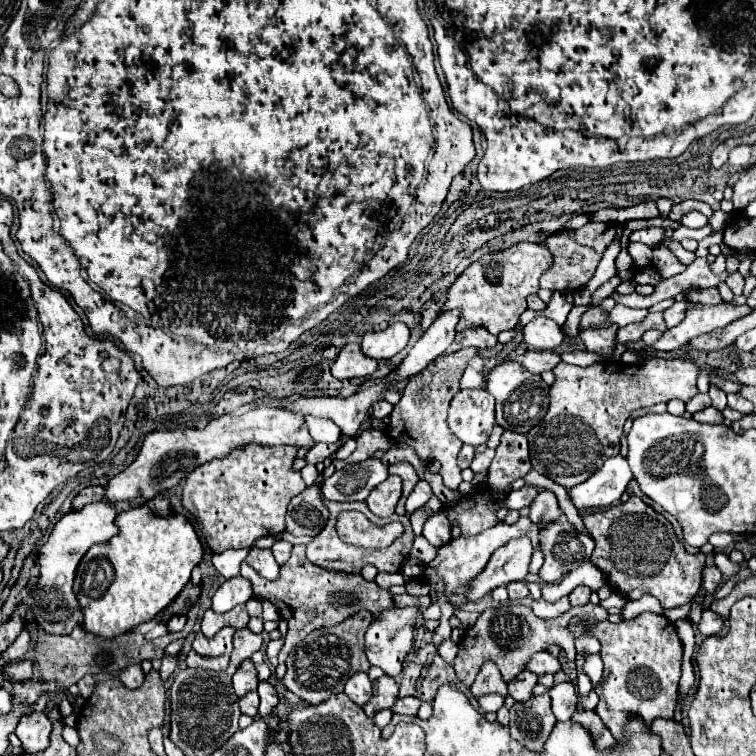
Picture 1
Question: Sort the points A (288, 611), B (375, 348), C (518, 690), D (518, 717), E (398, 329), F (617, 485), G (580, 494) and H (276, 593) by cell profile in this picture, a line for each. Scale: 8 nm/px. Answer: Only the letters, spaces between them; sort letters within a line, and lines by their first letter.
A H
B E
C
D
F G

